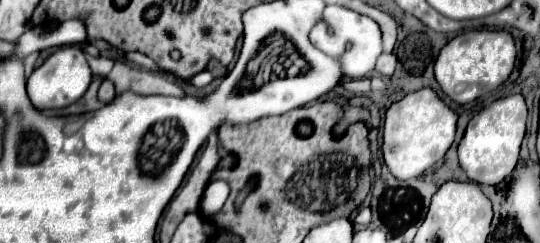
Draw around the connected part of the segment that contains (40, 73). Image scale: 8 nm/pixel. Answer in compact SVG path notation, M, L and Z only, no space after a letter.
M70 45L70 47L58 49L54 55L50 55L30 75L26 87L28 87L28 97L36 109L60 109L60 107L68 107L72 103L76 103L90 87L90 81L92 81L92 71L88 67L82 47Z

